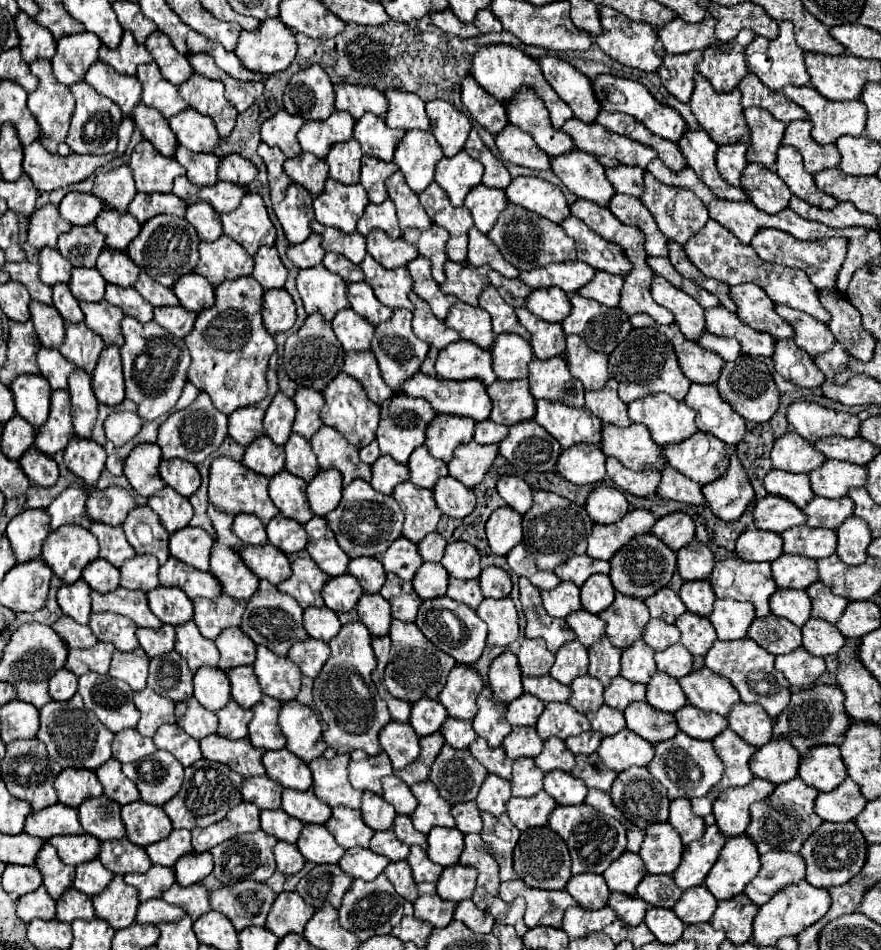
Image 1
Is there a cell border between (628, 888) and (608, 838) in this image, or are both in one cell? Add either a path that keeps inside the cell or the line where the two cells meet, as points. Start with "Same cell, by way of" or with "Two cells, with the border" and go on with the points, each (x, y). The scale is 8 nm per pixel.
Two cells, with the border (603, 875), (603, 872), (605, 872), (605, 870), (615, 860), (617, 860), (617, 858), (619, 858), (619, 856), (621, 856), (623, 852), (626, 851)

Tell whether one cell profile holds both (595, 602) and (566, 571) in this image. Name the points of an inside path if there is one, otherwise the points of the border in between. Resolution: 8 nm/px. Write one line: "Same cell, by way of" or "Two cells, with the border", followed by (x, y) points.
Two cells, with the border (580, 587), (583, 586), (583, 584), (587, 581), (587, 578), (589, 578), (589, 576), (593, 576), (593, 574), (609, 575)

